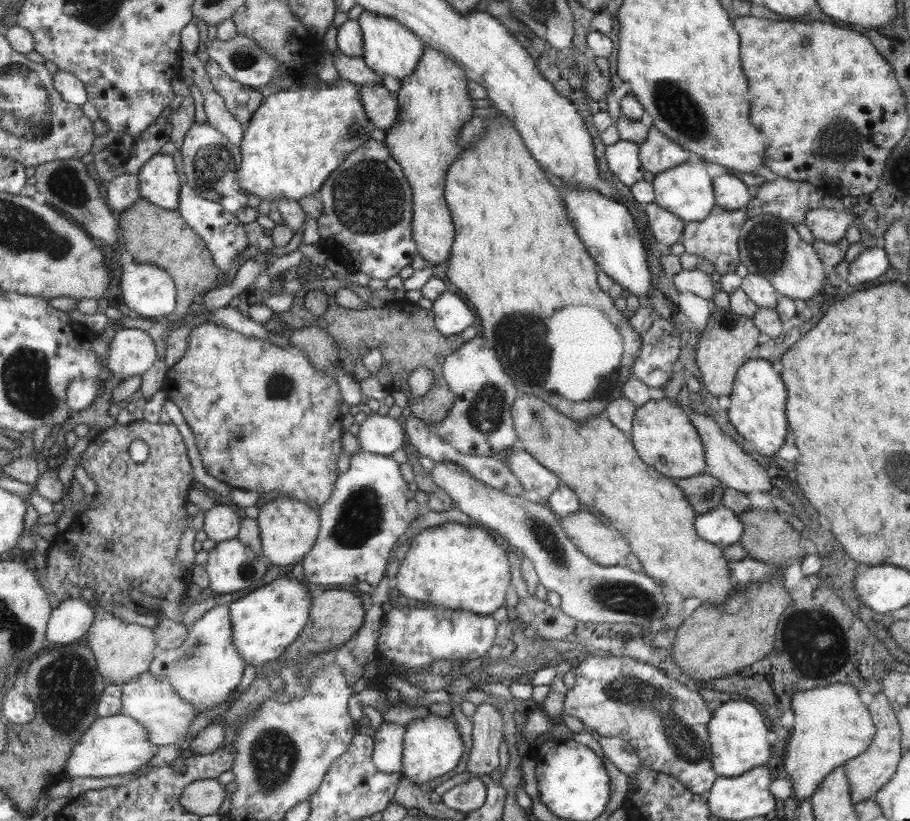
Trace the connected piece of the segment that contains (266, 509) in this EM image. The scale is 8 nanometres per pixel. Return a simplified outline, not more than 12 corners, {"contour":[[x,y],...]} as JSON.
{"contour":[[306,503],[259,504],[261,555],[273,566],[299,563],[320,518]]}

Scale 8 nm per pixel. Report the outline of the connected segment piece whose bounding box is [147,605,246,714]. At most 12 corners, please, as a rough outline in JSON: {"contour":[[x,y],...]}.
{"contour":[[215,605],[181,646],[156,650],[165,677],[199,714],[229,698],[244,658],[230,608]]}

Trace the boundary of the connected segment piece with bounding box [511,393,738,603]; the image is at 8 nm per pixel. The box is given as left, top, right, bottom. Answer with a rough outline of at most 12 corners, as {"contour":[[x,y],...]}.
{"contour":[[525,393],[527,451],[643,574],[720,603],[731,570],[677,483],[602,414]]}

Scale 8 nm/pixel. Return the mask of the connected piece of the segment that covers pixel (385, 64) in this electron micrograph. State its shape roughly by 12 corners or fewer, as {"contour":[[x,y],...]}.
{"contour":[[362,10],[361,57],[381,78],[414,72],[423,44],[387,15]]}

